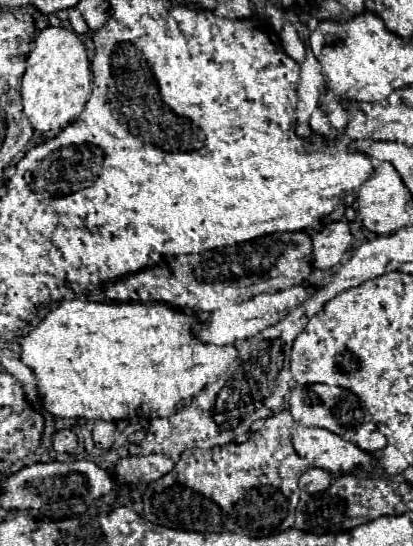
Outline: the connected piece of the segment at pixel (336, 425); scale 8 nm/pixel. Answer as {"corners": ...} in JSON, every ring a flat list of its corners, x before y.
{"corners":[[327,384,299,386,289,392,289,414,295,420,295,424,301,428,309,428,309,426,327,428,329,432,353,442,359,450,365,450,365,452,383,450,387,444,385,438,377,432,367,408,351,390,343,390]]}

